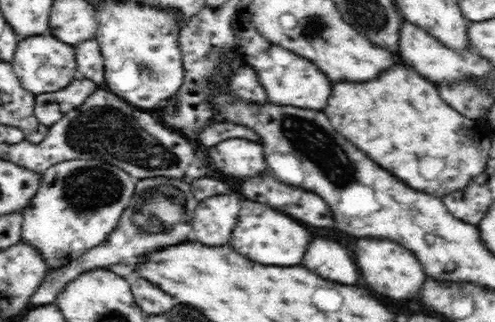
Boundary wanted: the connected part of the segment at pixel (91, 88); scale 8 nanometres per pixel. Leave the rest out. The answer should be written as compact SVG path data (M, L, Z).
M81 78L71 83L69 87L61 91L41 94L36 97L34 113L42 123L51 125L57 123L59 119L68 111L78 109L86 101L98 94L103 85Z

